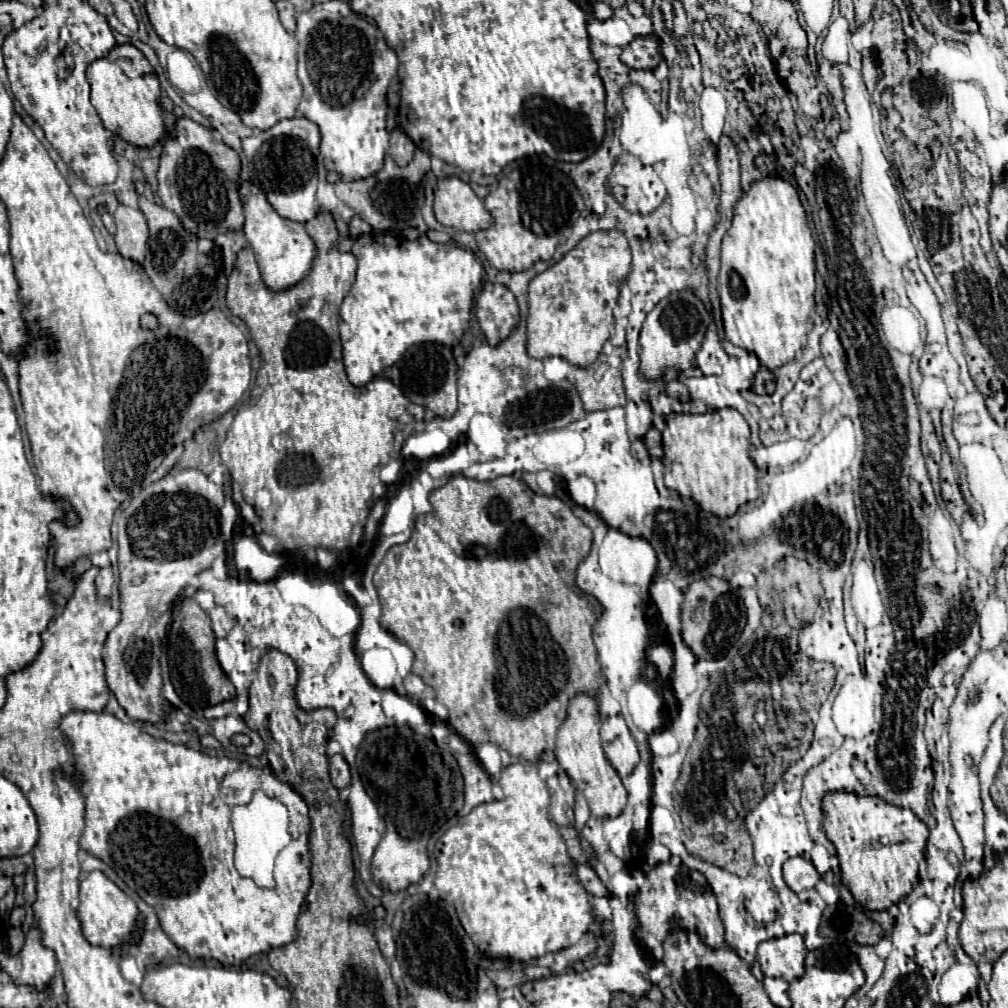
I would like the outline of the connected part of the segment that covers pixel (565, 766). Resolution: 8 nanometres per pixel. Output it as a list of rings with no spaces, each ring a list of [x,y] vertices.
[[[580,694],[570,700],[568,718],[558,730],[556,738],[556,760],[559,765],[557,774],[568,774],[572,784],[582,790],[584,798],[588,800],[588,806],[594,816],[598,818],[614,818],[622,812],[626,804],[626,790],[620,782],[620,776],[612,768],[612,764],[606,760],[602,744],[600,744],[600,702],[598,698]]]

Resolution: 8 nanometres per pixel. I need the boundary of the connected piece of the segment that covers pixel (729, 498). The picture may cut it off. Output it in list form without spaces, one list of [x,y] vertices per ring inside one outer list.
[[[734,408],[704,414],[672,414],[662,432],[664,484],[682,498],[692,498],[718,518],[734,516],[740,506],[760,496],[756,466],[750,458],[750,428]]]

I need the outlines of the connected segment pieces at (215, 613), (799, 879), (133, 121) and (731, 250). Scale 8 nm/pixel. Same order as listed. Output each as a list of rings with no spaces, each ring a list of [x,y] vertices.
[[[214,606],[214,610],[210,612],[210,620],[212,620],[212,630],[214,630],[216,638],[226,638],[226,634],[234,626],[234,618],[228,616],[222,606]]]
[[[790,858],[784,862],[784,880],[786,884],[798,894],[802,890],[810,890],[816,886],[816,882],[822,876],[818,874],[818,870],[814,868],[814,864],[806,858]]]
[[[132,44],[116,46],[106,58],[92,62],[86,70],[90,82],[90,100],[98,110],[106,130],[116,132],[136,148],[152,148],[164,138],[166,126],[160,108],[160,82],[144,54]]]
[[[764,178],[760,182],[754,182],[750,192],[746,192],[738,204],[736,204],[736,210],[734,210],[734,220],[732,220],[732,226],[730,230],[726,232],[724,240],[722,240],[722,262],[720,262],[720,274],[718,274],[718,294],[720,294],[720,302],[722,302],[722,322],[724,322],[724,330],[726,330],[726,338],[736,346],[736,338],[740,338],[740,332],[738,332],[738,326],[736,322],[746,322],[748,330],[750,330],[750,336],[754,340],[754,354],[758,356],[760,364],[764,364],[770,372],[780,368],[782,364],[790,362],[796,352],[806,344],[806,322],[810,320],[810,314],[814,310],[814,290],[816,290],[816,282],[814,282],[814,240],[812,240],[812,232],[808,228],[808,222],[806,222],[806,212],[804,212],[804,206],[798,198],[798,192],[796,188],[792,188],[788,182],[784,182],[782,178]]]

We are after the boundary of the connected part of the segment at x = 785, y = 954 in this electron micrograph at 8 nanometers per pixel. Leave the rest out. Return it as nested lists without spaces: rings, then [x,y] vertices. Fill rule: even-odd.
[[[790,934],[762,942],[756,952],[756,962],[760,964],[764,976],[792,982],[804,974],[806,954],[808,950],[804,946],[804,938],[800,934]]]

